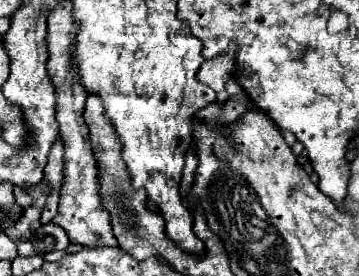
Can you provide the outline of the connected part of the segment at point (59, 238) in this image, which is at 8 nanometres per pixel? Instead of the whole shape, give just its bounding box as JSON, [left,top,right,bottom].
[36,224,70,250]

